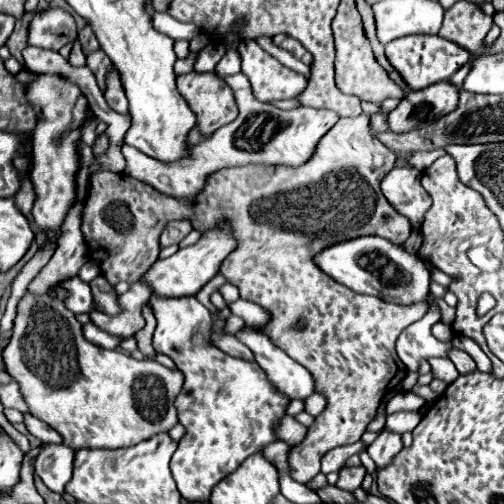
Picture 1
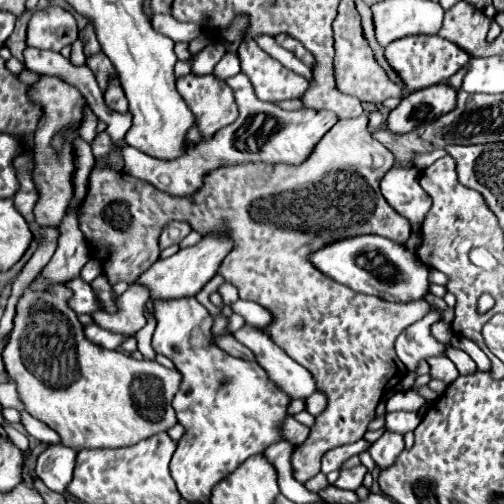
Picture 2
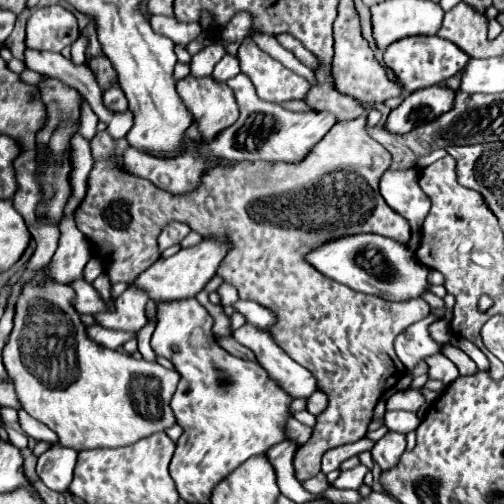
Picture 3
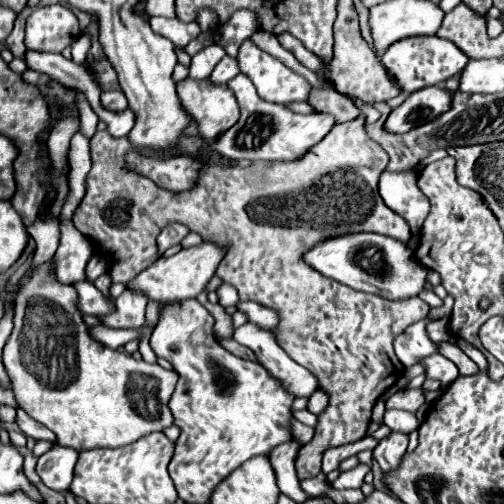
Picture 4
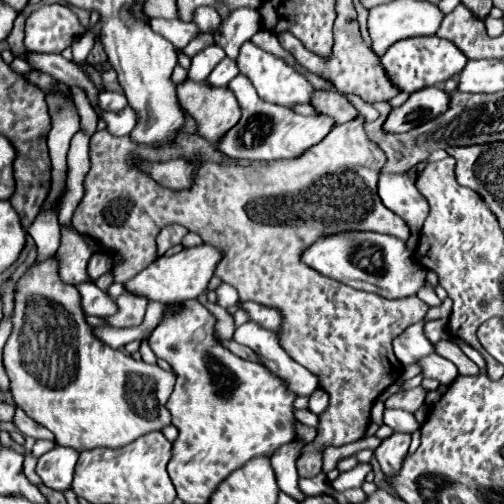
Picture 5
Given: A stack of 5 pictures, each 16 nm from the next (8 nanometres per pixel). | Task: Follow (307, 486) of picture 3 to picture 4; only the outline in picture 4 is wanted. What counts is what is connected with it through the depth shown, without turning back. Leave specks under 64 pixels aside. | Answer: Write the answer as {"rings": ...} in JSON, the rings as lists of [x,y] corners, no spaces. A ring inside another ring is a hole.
{"rings":[[[320,472],[318,476],[314,478],[306,478],[306,480],[300,480],[300,488],[310,494],[310,496],[320,496],[324,494],[328,488],[330,488],[330,482],[326,480],[326,474]]]}

